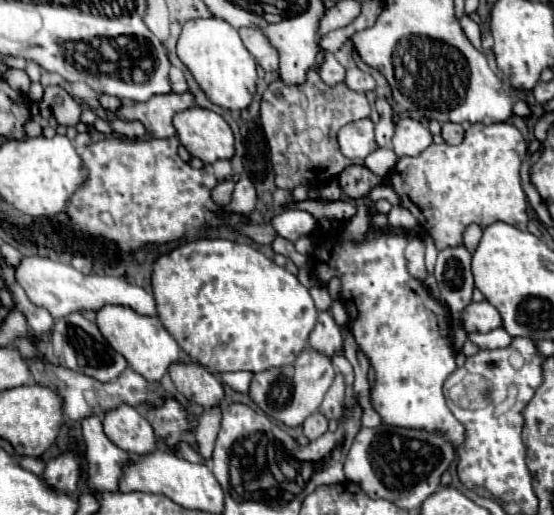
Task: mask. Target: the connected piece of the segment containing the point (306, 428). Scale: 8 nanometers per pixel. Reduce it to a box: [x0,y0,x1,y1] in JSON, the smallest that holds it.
[303,411,327,441]

